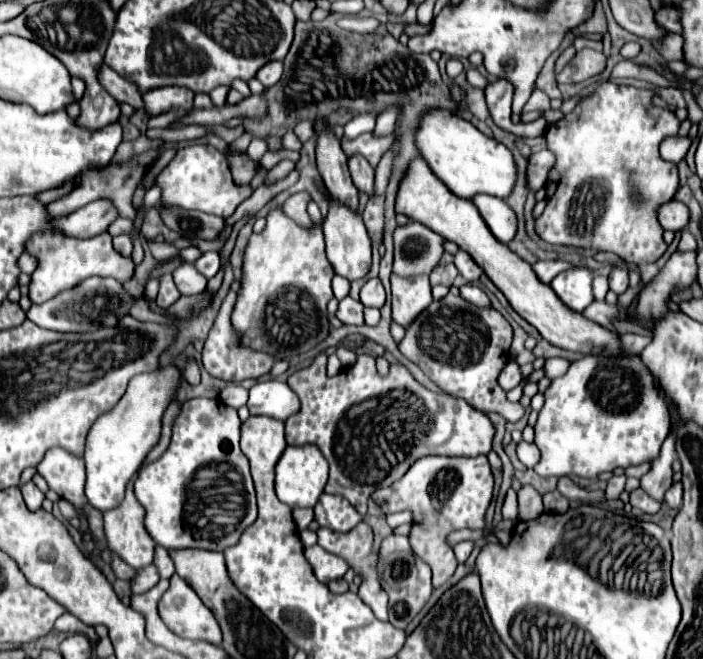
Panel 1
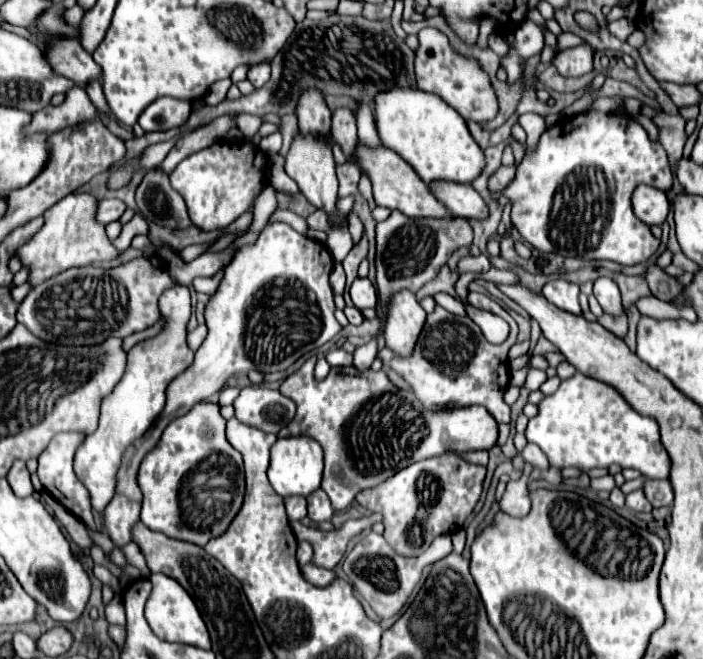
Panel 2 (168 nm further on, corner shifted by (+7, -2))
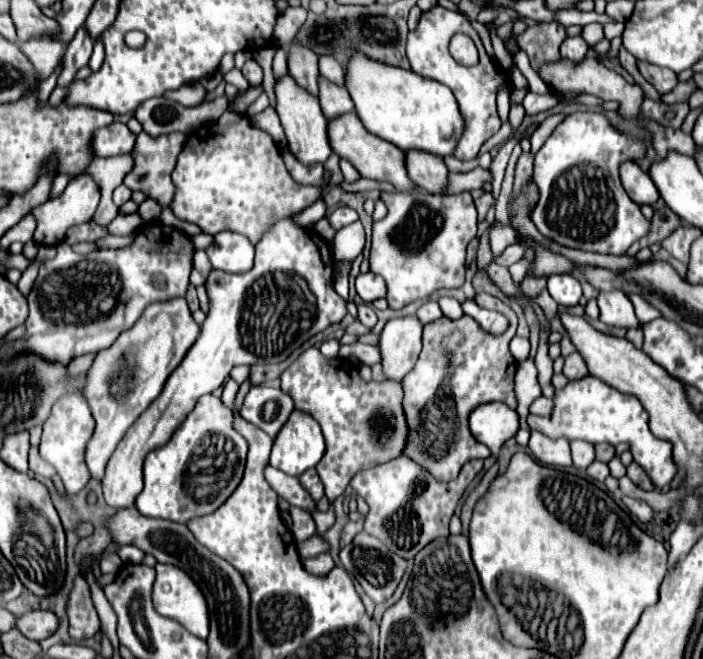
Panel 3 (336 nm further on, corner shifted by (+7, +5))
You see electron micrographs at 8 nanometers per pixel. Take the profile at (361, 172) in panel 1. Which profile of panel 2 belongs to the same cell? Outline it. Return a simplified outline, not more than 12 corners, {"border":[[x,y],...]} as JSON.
{"border":[[350,109],[332,111],[334,143],[350,159],[358,143],[356,117]]}

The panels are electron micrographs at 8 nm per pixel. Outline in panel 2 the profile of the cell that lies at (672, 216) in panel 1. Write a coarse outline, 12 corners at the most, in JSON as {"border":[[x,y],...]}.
{"border":[[638,185],[632,209],[646,225],[662,225],[670,201],[660,189]]}

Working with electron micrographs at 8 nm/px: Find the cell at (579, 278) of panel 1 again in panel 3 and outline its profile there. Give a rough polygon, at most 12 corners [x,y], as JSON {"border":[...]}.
{"border":[[570,274],[548,278],[550,296],[562,306],[582,298],[580,282]]}

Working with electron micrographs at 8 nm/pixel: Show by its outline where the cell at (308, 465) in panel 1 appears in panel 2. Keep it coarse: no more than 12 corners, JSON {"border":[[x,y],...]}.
{"border":[[306,435],[272,447],[274,491],[310,495],[322,481],[322,447]]}

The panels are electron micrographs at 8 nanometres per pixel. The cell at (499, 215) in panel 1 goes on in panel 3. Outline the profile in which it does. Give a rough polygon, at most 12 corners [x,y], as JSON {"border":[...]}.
{"border":[[406,154],[410,178],[430,194],[448,188],[448,166],[432,154]]}

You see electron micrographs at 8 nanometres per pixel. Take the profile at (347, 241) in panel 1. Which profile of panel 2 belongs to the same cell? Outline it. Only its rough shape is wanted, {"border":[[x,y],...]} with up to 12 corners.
{"border":[[296,133],[286,173],[332,219],[338,181],[330,141]]}

